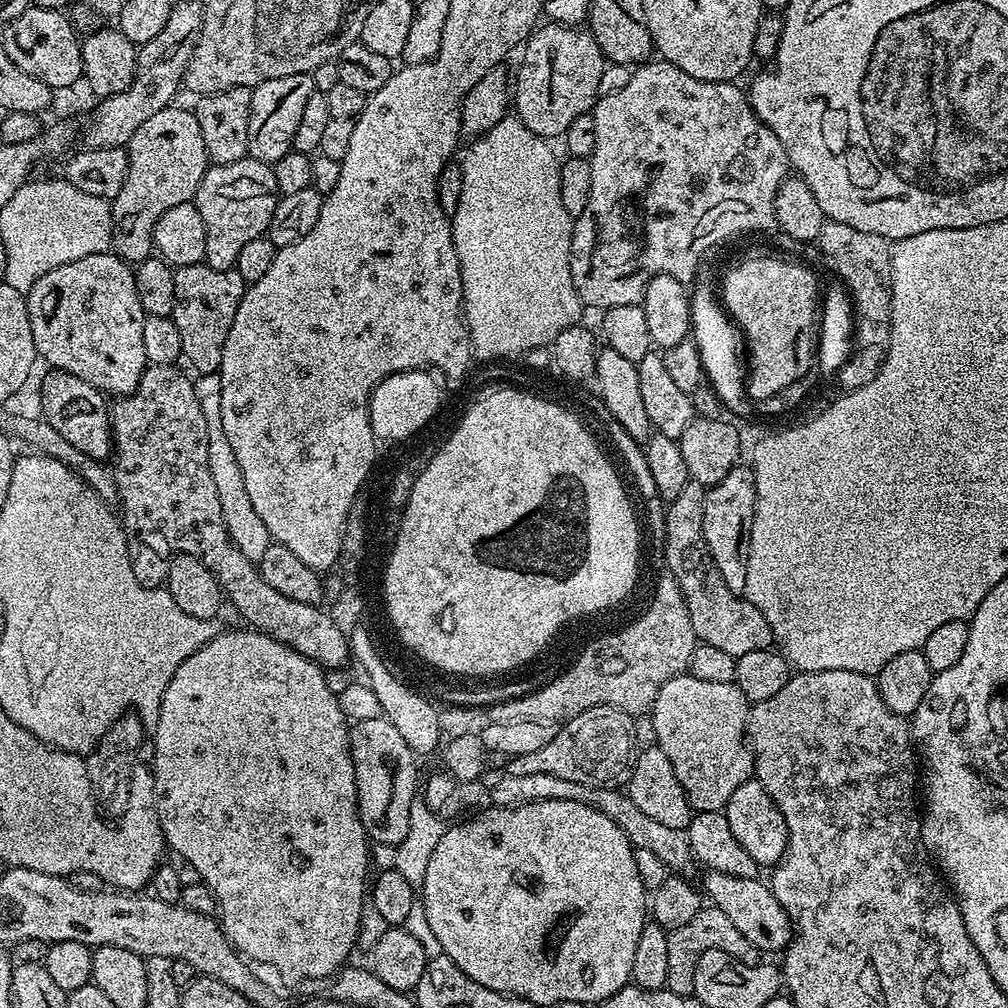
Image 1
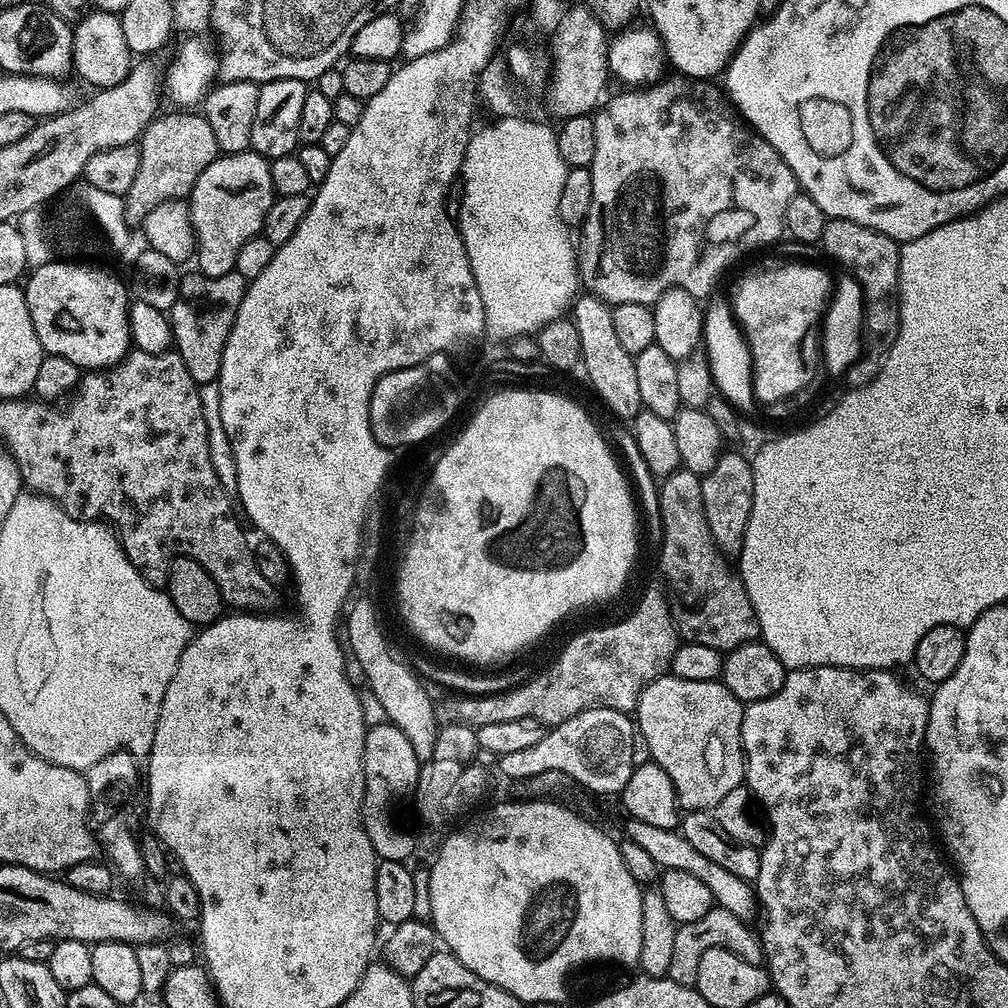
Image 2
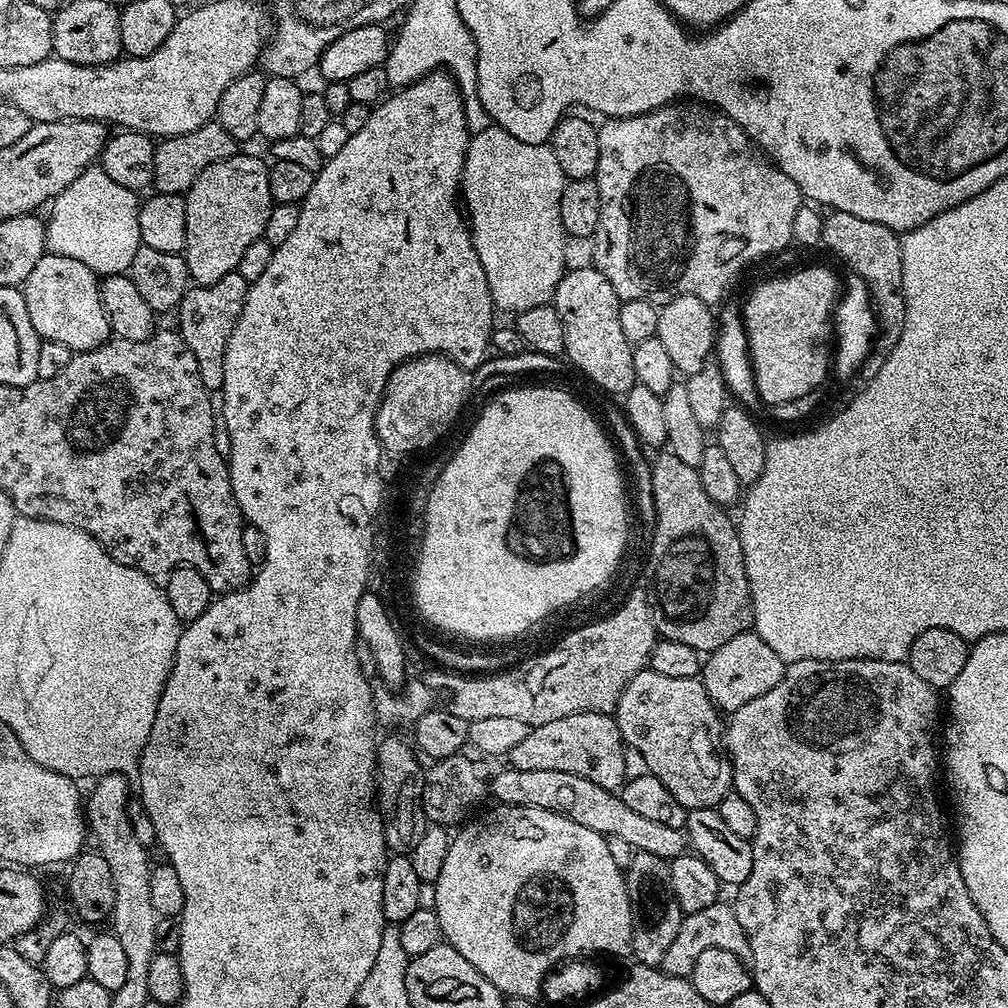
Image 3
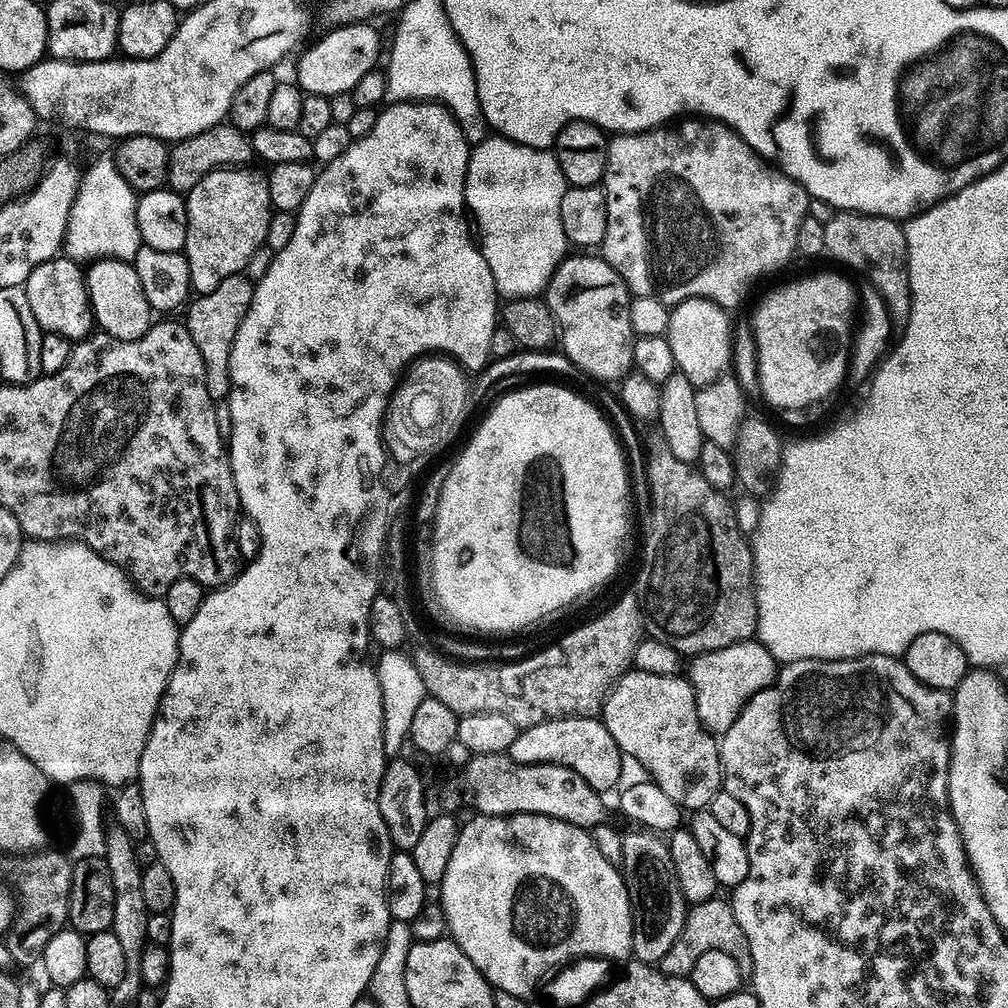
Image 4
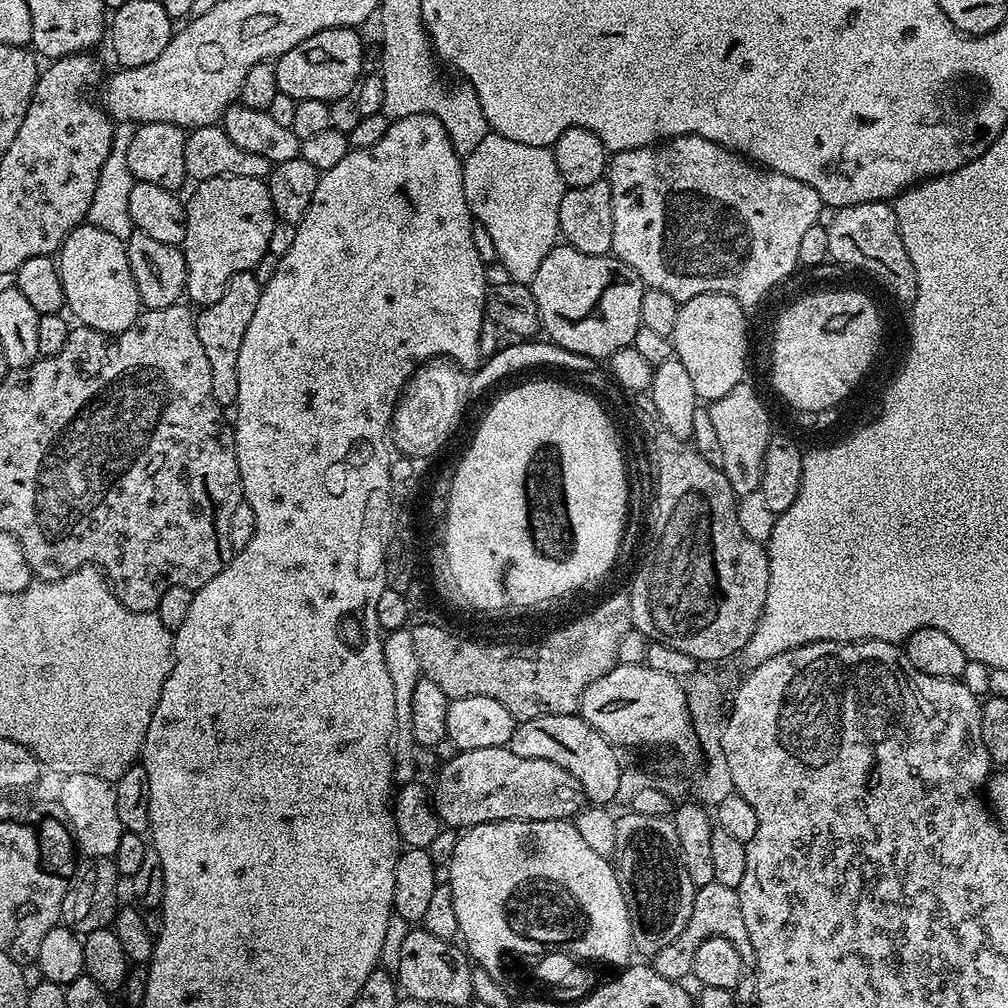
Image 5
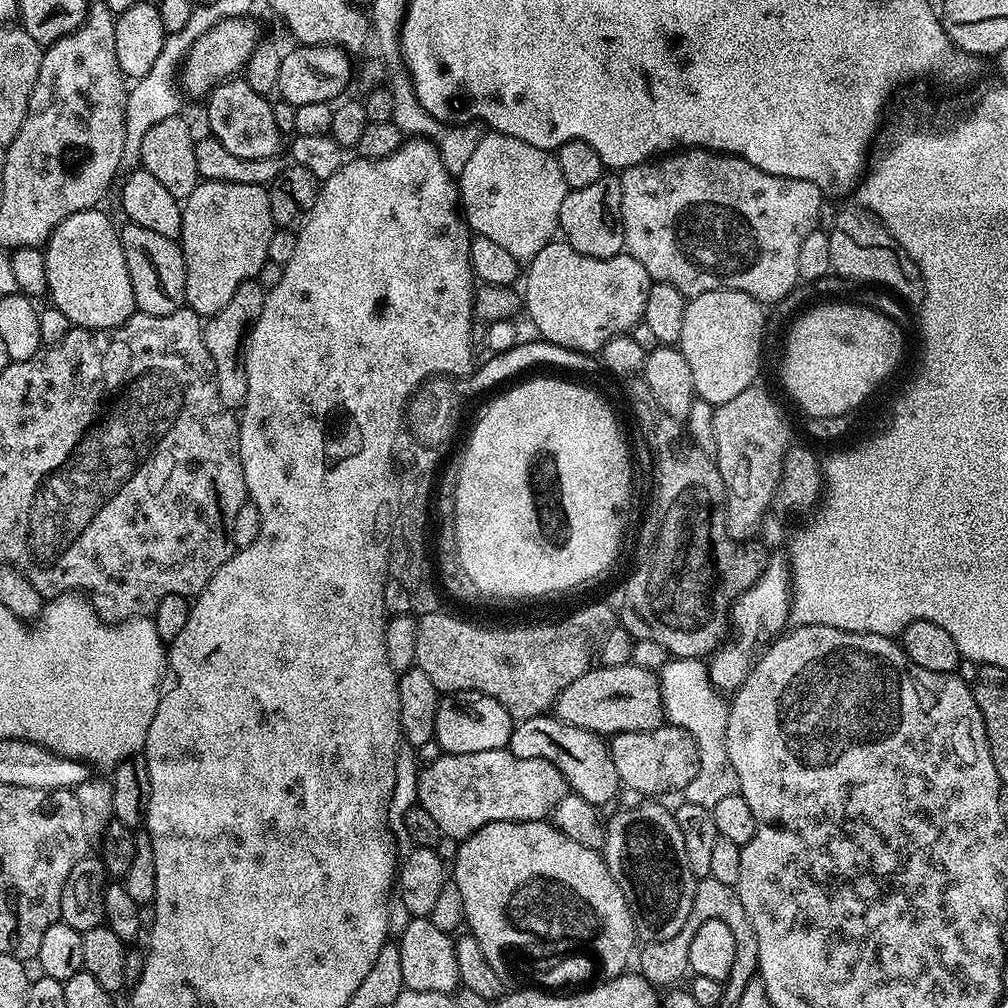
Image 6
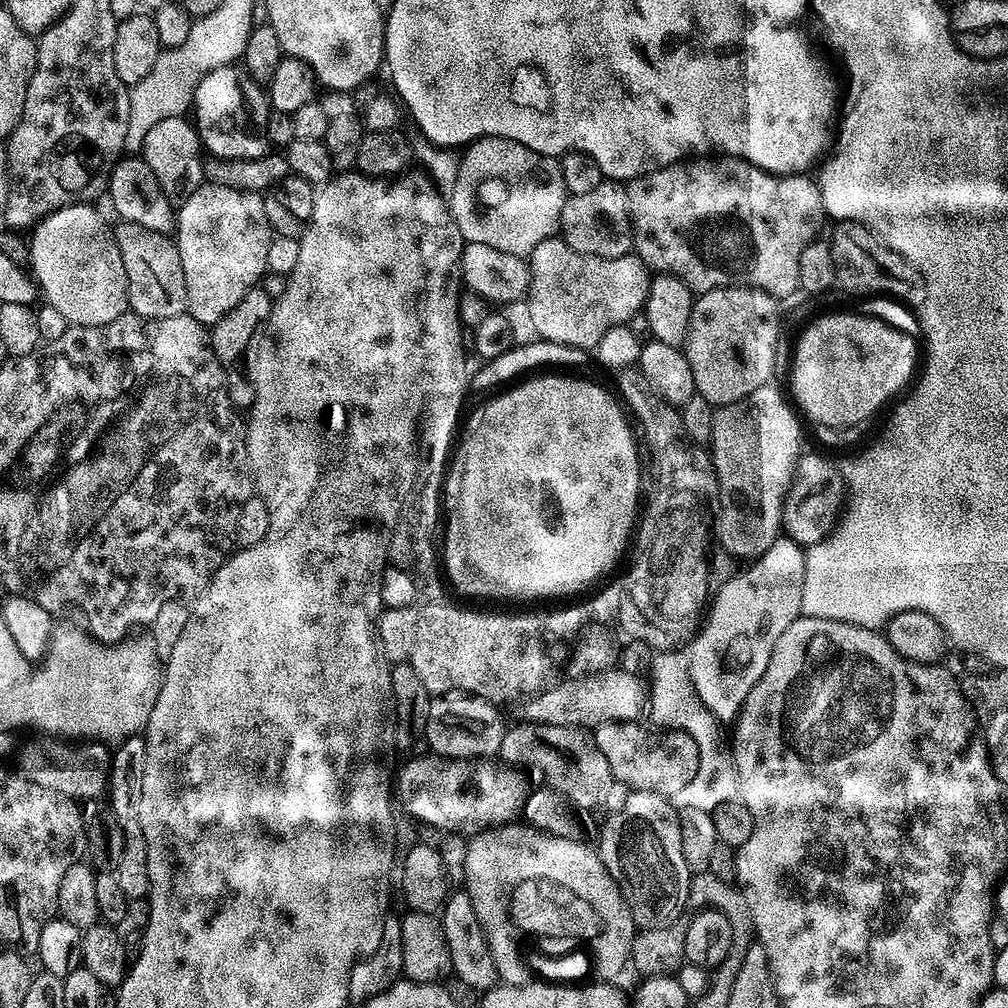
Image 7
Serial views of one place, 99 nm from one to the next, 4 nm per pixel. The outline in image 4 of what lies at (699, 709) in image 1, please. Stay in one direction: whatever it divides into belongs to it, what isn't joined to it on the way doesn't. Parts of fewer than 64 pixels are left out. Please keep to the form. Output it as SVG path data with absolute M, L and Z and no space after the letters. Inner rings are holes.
M635 670L625 672L605 695L602 719L606 730L610 730L610 738L614 738L621 753L638 758L650 772L651 779L662 786L662 790L666 790L666 794L670 794L670 798L674 798L681 809L707 809L714 794L721 791L720 745L717 737L700 725L694 690L683 675L663 676Z

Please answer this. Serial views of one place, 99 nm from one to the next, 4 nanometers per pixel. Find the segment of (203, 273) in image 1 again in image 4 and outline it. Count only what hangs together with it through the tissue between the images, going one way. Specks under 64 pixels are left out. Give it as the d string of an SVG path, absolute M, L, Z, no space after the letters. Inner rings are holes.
M241 274L222 278L214 290L199 293L187 305L186 323L190 330L190 338L194 338L194 346L198 346L198 354L202 354L206 390L210 390L213 402L224 402L228 399L230 382L230 350L234 346L234 334L238 334L238 326L242 326L242 318L246 318L246 310L250 310L254 284L247 275Z

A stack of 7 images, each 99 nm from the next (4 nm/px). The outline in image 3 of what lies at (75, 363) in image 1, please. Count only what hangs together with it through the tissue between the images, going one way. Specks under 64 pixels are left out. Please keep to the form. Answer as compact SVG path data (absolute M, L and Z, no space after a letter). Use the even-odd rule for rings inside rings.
M46 254L30 270L22 285L26 311L41 340L63 342L70 350L88 352L110 338L108 315L100 297L101 277L77 259Z

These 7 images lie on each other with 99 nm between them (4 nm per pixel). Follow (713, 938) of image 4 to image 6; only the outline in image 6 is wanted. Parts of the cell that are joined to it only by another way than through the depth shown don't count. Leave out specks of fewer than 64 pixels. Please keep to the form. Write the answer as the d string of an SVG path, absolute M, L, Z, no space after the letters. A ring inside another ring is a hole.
M712 876L697 879L696 889L694 890L694 902L690 906L690 918L686 918L686 923L682 925L682 930L678 930L678 934L674 934L674 938L654 940L645 943L643 945L644 949L642 949L643 947L639 949L639 975L643 976L653 986L661 986L660 984L672 986L680 982L680 979L683 981L686 976L690 942L694 939L694 934L698 930L698 926L702 926L702 922L710 922L711 920L726 922L726 926L730 926L730 934L734 934L734 946L736 947L734 970L730 970L728 979L723 981L723 1003L731 1006L734 1002L738 1002L738 997L742 995L742 990L746 990L749 981L757 977L758 942L754 938L754 926L750 922L750 918L738 898L735 887L726 882L718 882Z

